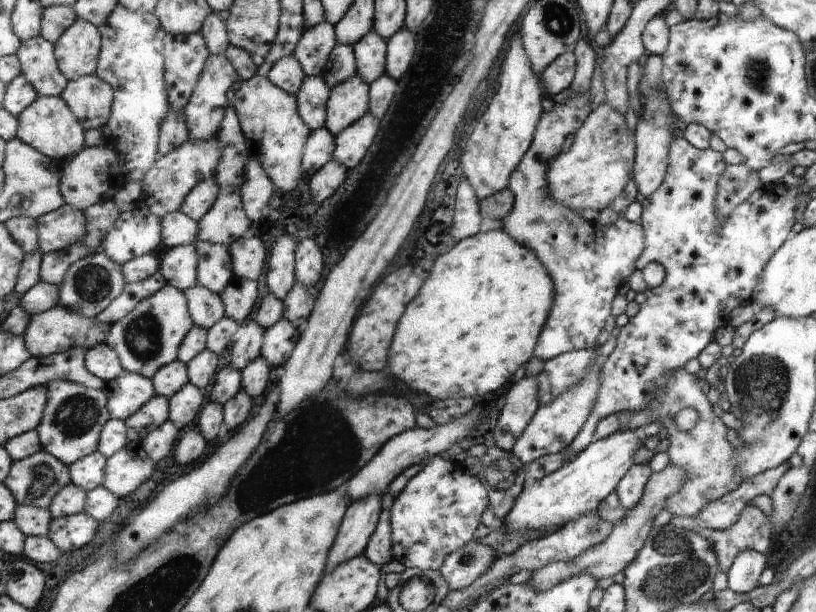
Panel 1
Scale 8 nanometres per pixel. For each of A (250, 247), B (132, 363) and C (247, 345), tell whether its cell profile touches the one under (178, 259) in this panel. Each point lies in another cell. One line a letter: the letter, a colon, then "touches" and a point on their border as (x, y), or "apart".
A: apart
B: touches (176, 286)
C: apart

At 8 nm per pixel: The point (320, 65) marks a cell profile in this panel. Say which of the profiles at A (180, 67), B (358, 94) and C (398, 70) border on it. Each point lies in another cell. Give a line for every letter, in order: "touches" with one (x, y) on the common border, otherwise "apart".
A: apart
B: apart
C: apart

